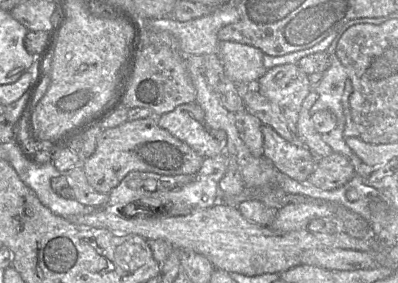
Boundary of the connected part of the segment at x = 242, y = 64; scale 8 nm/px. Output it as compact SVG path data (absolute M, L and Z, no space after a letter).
M220 42L218 56L226 76L239 88L253 87L266 73L264 53L237 42Z

